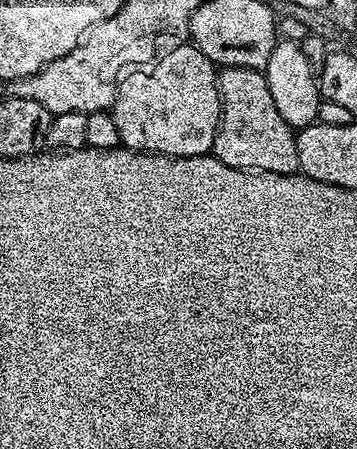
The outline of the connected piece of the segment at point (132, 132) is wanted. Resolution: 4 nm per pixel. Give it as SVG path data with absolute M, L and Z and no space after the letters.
M191 42L166 53L147 69L132 69L119 80L116 99L110 108L114 125L118 125L118 137L131 151L147 151L154 155L173 155L185 159L195 155L207 155L214 145L216 130L220 124L220 94L216 77L218 68Z

